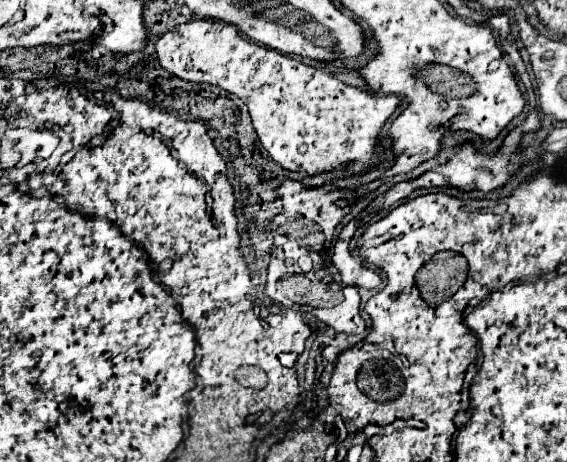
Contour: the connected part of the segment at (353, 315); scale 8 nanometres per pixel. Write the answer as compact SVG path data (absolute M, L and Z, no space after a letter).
M355 286L343 288L343 302L335 304L333 308L307 308L311 314L315 314L319 320L323 320L329 328L345 334L363 334L367 324L359 314L359 290Z

